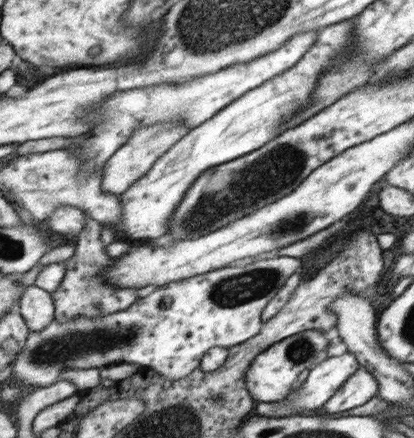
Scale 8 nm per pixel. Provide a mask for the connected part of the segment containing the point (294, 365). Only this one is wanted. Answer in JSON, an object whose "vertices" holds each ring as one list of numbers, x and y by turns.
{"vertices":[[308,330,294,334,267,348,259,353,251,362,251,371,247,373,247,389,251,389,251,397,255,401,271,403,281,401,291,391,293,381,303,369,309,369,315,363,317,357,327,349,327,338,321,330]]}

